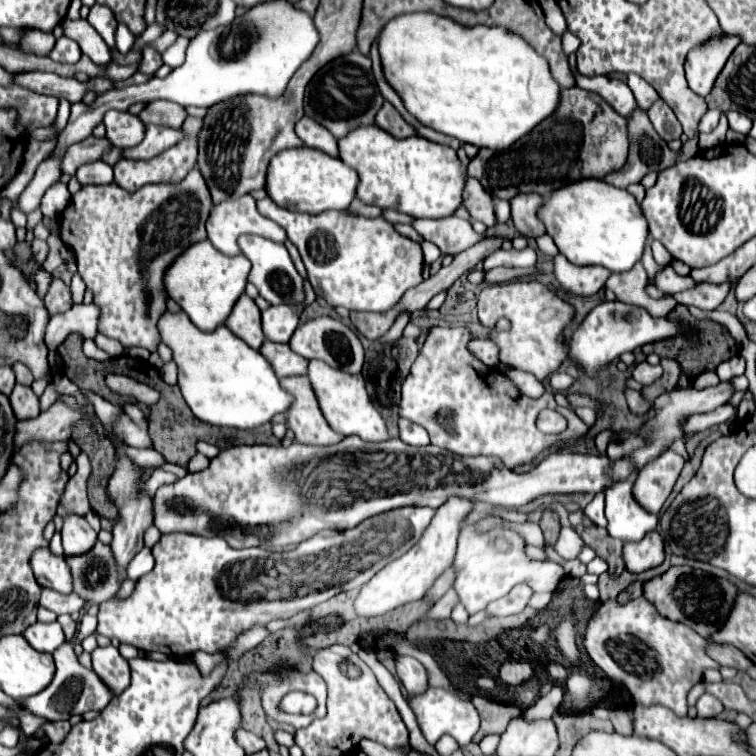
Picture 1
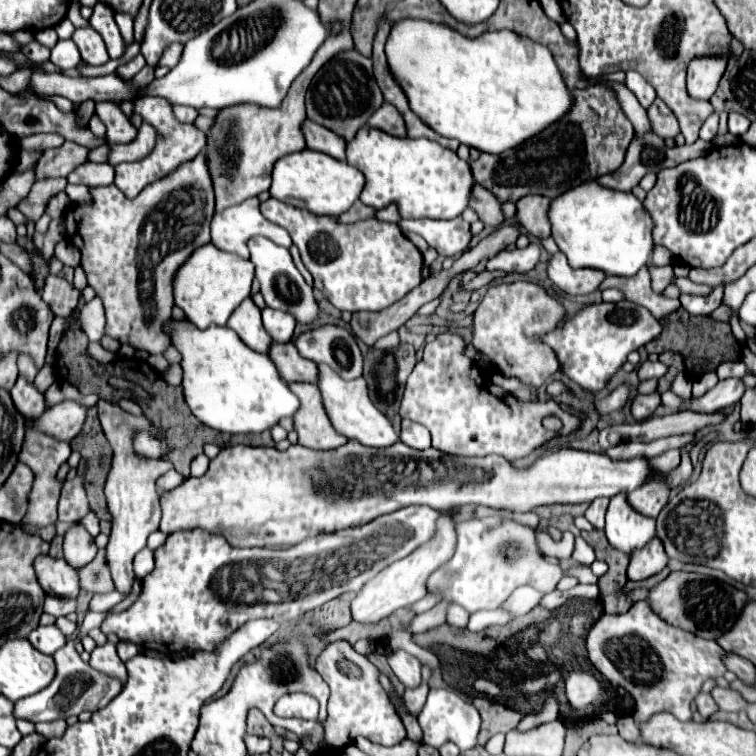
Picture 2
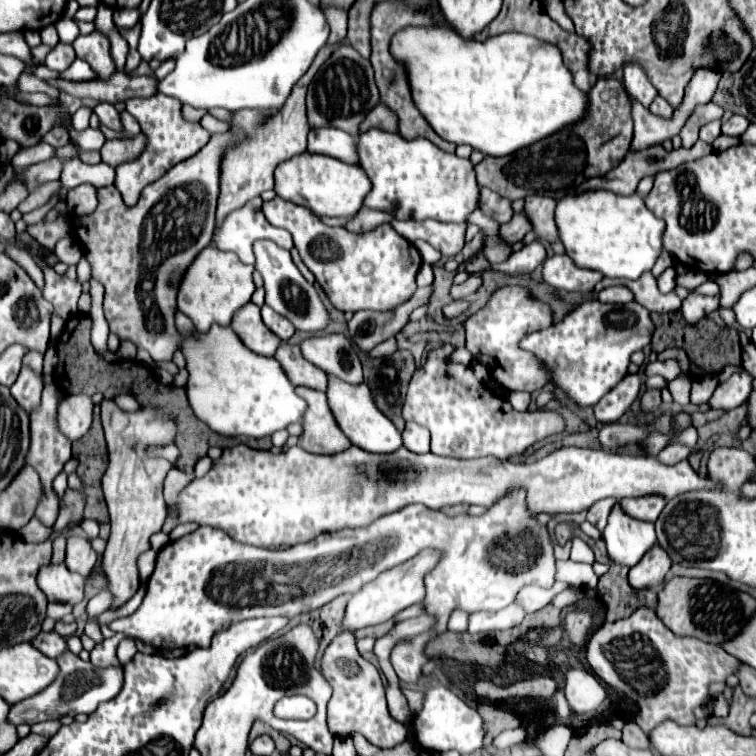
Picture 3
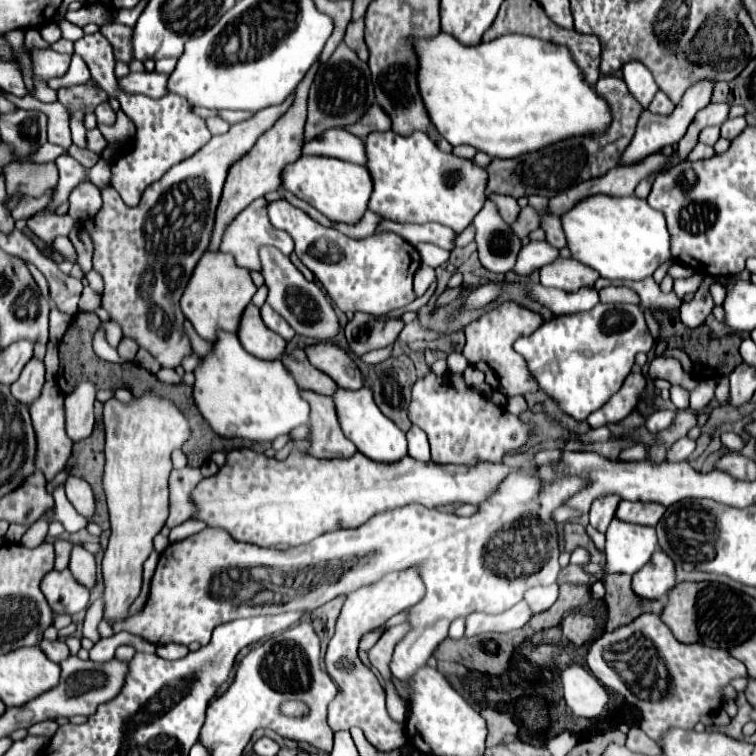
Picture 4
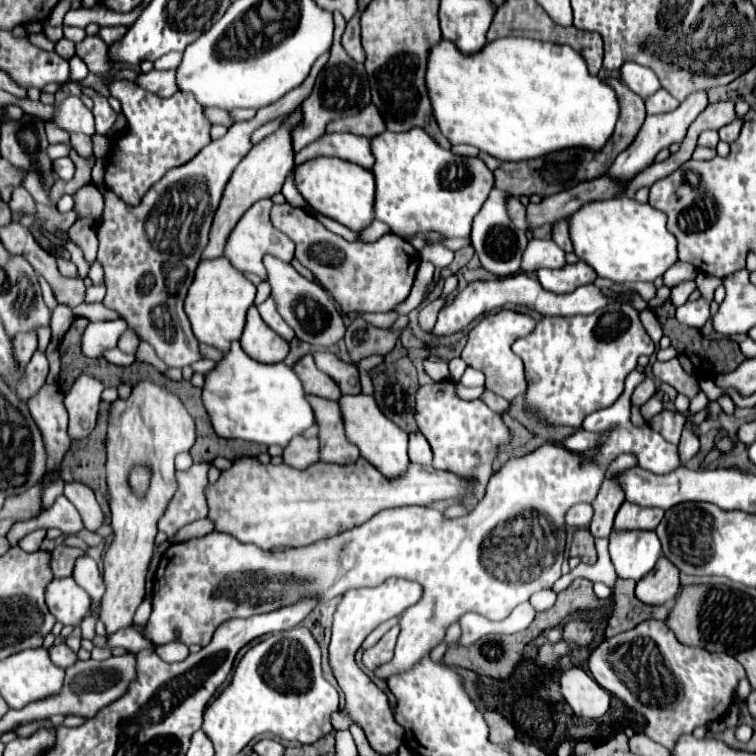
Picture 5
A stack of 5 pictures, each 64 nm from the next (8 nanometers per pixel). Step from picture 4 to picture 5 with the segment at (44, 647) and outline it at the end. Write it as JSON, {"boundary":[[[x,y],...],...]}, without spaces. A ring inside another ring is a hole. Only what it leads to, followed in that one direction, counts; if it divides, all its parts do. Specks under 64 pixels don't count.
{"boundary":[[[64,642],[50,646],[50,648],[48,648],[48,654],[50,654],[50,660],[52,660],[56,666],[60,666],[60,668],[66,668],[66,666],[74,664],[76,658],[78,658]]]}

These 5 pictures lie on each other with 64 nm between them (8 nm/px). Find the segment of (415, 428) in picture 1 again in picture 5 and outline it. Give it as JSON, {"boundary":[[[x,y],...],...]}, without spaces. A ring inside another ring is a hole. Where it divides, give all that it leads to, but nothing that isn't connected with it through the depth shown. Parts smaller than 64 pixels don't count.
{"boundary":[[[412,432],[410,434],[410,462],[420,464],[420,466],[430,466],[432,464],[430,444],[424,438],[422,432]]]}

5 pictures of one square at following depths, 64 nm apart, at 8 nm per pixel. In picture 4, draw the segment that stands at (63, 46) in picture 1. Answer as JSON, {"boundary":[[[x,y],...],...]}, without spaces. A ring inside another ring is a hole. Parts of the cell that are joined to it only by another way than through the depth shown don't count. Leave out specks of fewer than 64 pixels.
{"boundary":[[[50,48],[32,50],[32,58],[34,58],[34,78],[42,78],[42,80],[50,80],[54,76],[66,74],[72,60],[70,54],[60,54]]]}

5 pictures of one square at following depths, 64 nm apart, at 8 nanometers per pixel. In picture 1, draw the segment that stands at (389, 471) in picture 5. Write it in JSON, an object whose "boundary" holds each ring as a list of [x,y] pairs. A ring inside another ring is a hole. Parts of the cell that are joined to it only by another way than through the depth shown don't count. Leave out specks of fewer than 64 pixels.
{"boundary":[[[308,360],[306,376],[308,376],[308,380],[310,380],[312,388],[314,388],[318,406],[320,406],[326,422],[336,432],[340,432],[342,436],[356,434],[356,436],[360,436],[362,440],[368,440],[368,442],[388,440],[386,424],[384,424],[382,416],[376,412],[376,408],[372,408],[370,396],[368,396],[366,388],[364,388],[362,374],[346,374],[346,372],[340,372],[340,370],[332,368],[332,366],[324,364],[322,360]]]}

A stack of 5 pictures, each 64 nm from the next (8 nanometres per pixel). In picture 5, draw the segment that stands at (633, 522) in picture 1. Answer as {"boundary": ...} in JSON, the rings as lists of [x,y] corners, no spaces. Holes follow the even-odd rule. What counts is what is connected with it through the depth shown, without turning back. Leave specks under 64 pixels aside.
{"boundary":[[[614,528],[609,536],[609,555],[620,578],[640,580],[650,572],[660,558],[660,540],[654,530],[624,530]]]}

